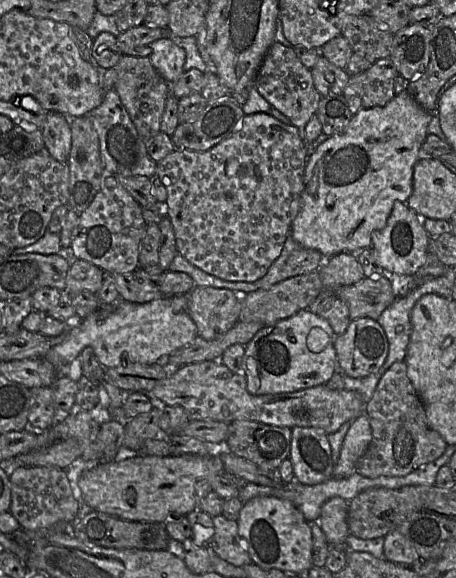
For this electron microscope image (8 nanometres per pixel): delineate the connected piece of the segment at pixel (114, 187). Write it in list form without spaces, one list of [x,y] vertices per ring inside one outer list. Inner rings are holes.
[[[106,174],[101,189],[89,207],[79,215],[78,233],[72,239],[70,249],[73,259],[86,260],[106,273],[130,273],[139,268],[139,249],[147,224],[142,216],[142,206],[118,183],[116,177]]]

